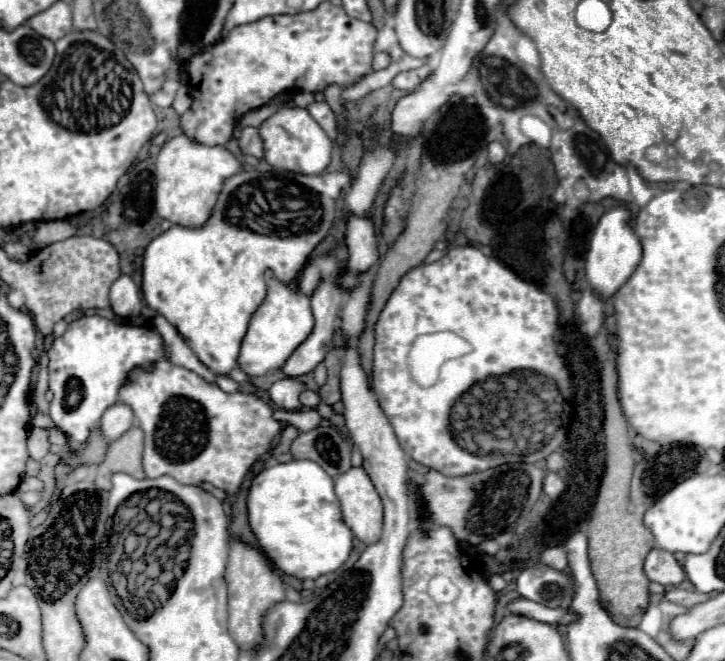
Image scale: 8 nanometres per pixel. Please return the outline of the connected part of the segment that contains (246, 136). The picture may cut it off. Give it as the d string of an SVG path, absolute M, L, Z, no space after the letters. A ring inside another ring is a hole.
M253 126L243 128L241 138L239 138L239 146L245 154L261 158L263 156L263 138L259 136L259 128L253 128Z

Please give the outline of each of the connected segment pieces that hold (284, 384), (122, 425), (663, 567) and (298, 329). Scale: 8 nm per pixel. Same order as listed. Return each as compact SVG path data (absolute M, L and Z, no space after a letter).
M283 378L277 380L271 388L269 388L269 398L277 408L283 410L301 410L301 402L299 402L299 394L305 386L299 384L293 378Z
M115 402L107 412L101 416L99 426L107 438L107 442L119 438L123 432L127 432L133 426L133 412L127 408L127 404Z
M653 548L645 558L645 574L651 582L659 582L663 586L675 586L687 578L683 566L675 560L675 556L659 548Z
M269 270L265 272L265 278L267 278L267 298L253 314L239 354L239 368L249 376L263 376L271 370L279 370L293 354L293 350L313 330L309 296L303 294L301 290L291 290L287 284L277 280Z

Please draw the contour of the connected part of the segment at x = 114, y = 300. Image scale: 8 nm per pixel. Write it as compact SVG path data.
M123 274L111 286L111 308L121 318L131 318L141 314L141 294L131 276Z

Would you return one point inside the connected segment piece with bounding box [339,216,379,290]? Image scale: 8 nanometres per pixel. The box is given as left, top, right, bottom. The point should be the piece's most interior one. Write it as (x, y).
(360, 239)

